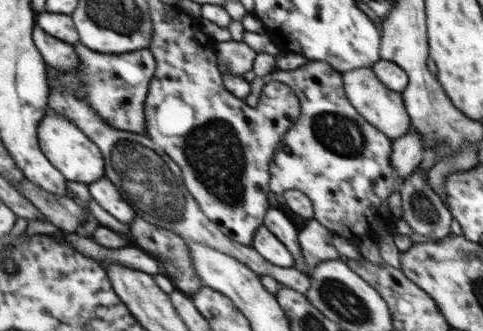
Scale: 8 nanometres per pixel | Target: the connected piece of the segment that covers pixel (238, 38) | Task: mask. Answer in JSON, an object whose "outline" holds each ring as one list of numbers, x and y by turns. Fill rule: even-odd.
{"outline":[[231,19,227,27,233,39,219,44,220,71,222,74,226,72,242,76,253,70,254,57,257,52,242,41,245,28,241,21]]}

